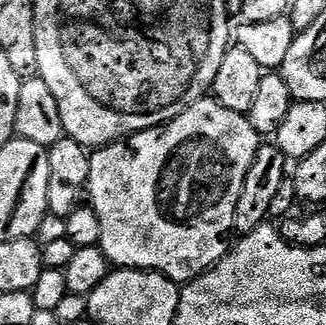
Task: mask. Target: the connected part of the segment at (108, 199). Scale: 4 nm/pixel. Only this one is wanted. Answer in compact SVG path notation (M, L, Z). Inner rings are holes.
M204 98L188 106L180 116L173 118L168 124L161 124L158 128L150 128L144 132L136 132L133 136L94 149L90 153L91 165L89 166L86 195L89 197L90 207L94 208L97 218L101 222L99 244L107 259L111 261L112 265L118 266L120 269L133 268L159 272L180 286L190 284L198 276L214 268L229 251L227 235L232 235L235 232L233 214L237 214L237 198L241 198L241 186L245 186L249 166L253 166L255 155L259 152L260 147L261 137L244 113L229 110L225 106L221 106L219 101L214 98Z

